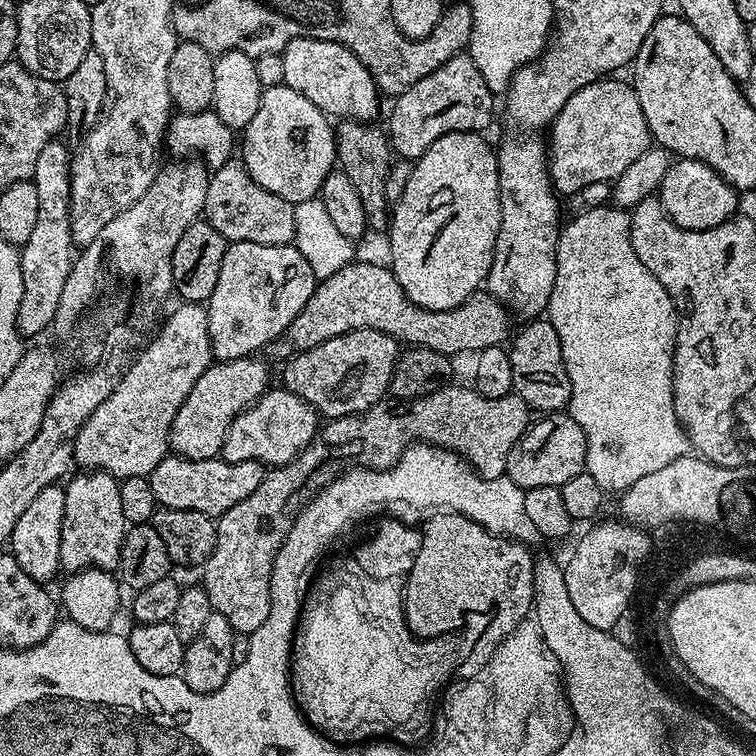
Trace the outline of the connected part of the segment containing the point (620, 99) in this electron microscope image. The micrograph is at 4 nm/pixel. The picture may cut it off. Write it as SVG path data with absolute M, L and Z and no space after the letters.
M620 78L595 80L582 86L550 125L552 137L546 140L548 173L561 197L575 197L594 182L614 182L650 146L648 123L638 106L638 94L631 83L616 79Z

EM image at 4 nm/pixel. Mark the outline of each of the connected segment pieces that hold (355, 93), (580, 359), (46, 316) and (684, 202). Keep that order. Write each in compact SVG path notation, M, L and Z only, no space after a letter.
M309 36L306 38L294 38L294 42L290 42L284 48L282 67L286 73L284 83L287 84L288 88L298 90L298 94L310 98L310 102L314 102L314 106L318 106L318 110L322 110L325 116L329 118L347 118L361 122L372 122L377 119L375 116L380 112L382 93L376 87L370 70L366 70L366 66L362 66L360 59L346 46L342 46L338 42L319 40Z
M615 206L585 207L582 212L581 216L576 216L569 224L567 221L563 225L560 241L556 247L554 290L550 290L546 318L558 334L566 374L570 378L570 386L572 387L572 397L566 411L574 418L574 422L578 422L578 426L582 426L582 430L586 434L586 446L588 447L586 450L586 471L597 480L598 486L604 488L605 493L622 494L627 488L634 486L634 482L638 482L638 478L646 478L646 474L654 474L654 470L662 470L662 466L670 466L670 462L674 462L674 458L689 455L690 452L688 436L685 434L683 426L680 425L680 419L676 417L674 390L672 389L672 359L676 353L678 309L676 301L672 299L666 286L662 286L662 282L658 282L658 278L654 278L654 274L650 274L650 270L646 270L646 266L642 266L642 258L638 258L638 254L630 242L631 215L625 209Z
M59 139L49 142L38 156L31 181L38 190L38 222L30 238L20 248L22 266L22 302L18 308L18 330L21 337L36 336L43 328L52 328L58 301L62 298L62 286L70 278L74 245L70 234L70 148Z
M677 159L662 178L658 189L658 198L672 220L686 232L701 232L737 215L736 199L738 193L729 186L710 166L697 160Z

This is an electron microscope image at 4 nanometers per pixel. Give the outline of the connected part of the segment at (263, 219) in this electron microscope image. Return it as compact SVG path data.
M240 162L223 164L209 175L202 216L233 244L258 242L278 246L293 243L296 239L294 205L286 202L286 198L278 198L278 194L270 194L270 190L262 190Z

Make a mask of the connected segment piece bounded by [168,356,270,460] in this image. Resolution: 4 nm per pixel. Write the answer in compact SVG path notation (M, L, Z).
M256 356L216 360L209 364L202 378L194 382L194 390L186 394L186 402L178 406L178 414L174 414L168 439L169 449L187 460L217 459L234 418L256 403L269 387L268 368Z

